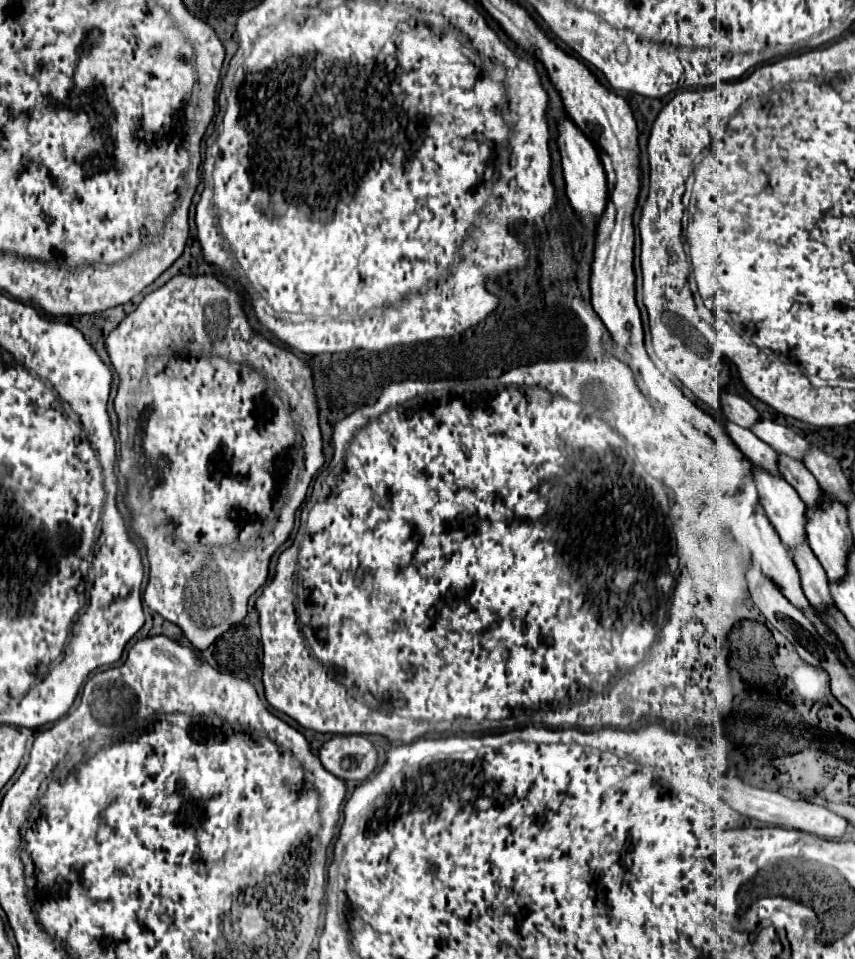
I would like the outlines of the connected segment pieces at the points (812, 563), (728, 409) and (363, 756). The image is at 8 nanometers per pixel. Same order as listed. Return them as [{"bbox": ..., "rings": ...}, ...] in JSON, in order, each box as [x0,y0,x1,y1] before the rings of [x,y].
[{"bbox":[788,543,832,607],"rings":[[[802,543],[800,547],[796,547],[796,551],[788,551],[788,553],[792,555],[792,561],[796,563],[796,569],[800,573],[802,591],[806,599],[818,607],[824,603],[832,603],[824,569],[820,567],[820,561],[816,561],[816,555],[812,555],[808,543]]]},{"bbox":[722,389,758,427],"rings":[[[728,389],[722,391],[722,411],[728,421],[740,427],[752,427],[758,419],[758,411],[746,399]]]},{"bbox":[318,735,380,781],"rings":[[[362,735],[332,737],[318,755],[332,775],[346,781],[366,781],[380,767],[376,747]]]}]

